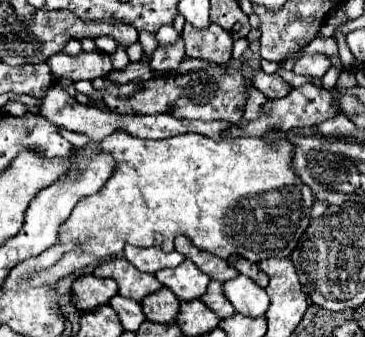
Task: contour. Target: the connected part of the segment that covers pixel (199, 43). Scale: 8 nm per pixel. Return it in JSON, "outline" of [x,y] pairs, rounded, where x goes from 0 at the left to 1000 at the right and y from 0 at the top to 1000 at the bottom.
{"outline":[[[521,65],[515,77],[515,172],[542,172],[564,184],[619,190],[636,172],[636,113],[603,77],[575,71],[564,83],[537,83]]]}

